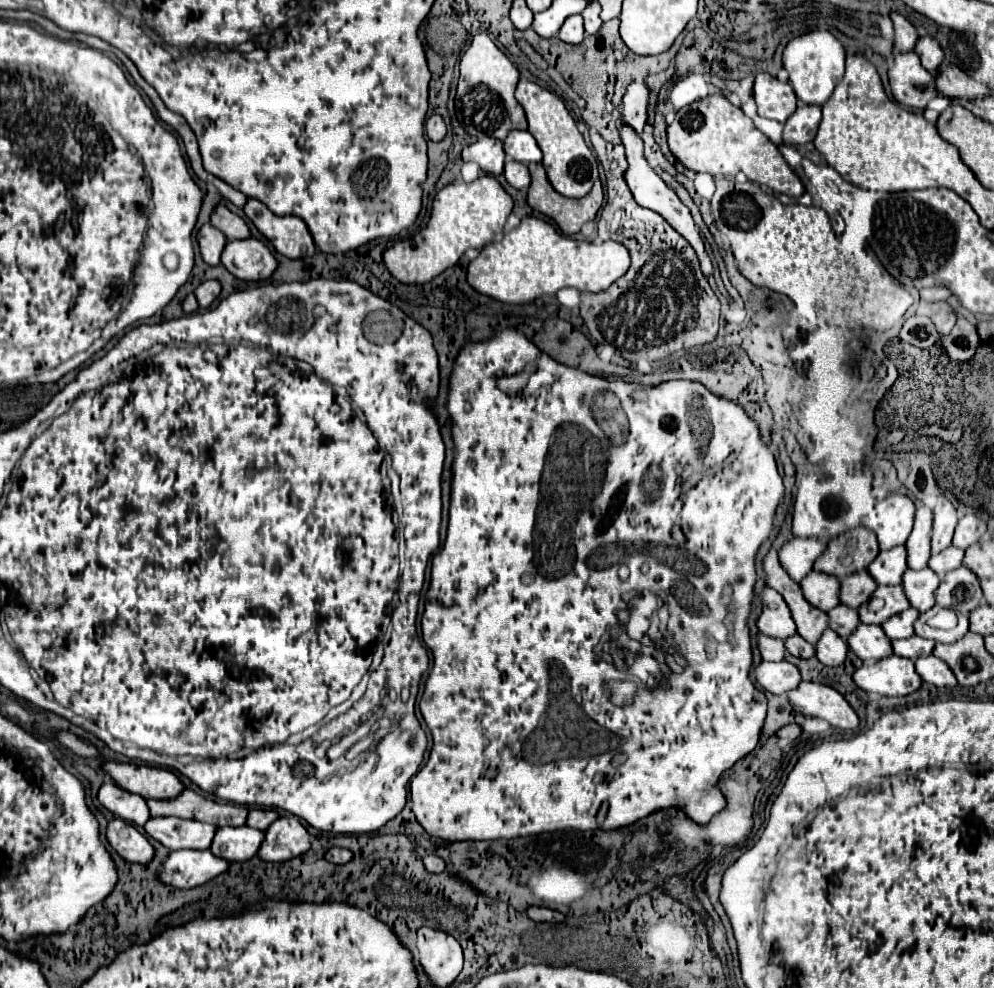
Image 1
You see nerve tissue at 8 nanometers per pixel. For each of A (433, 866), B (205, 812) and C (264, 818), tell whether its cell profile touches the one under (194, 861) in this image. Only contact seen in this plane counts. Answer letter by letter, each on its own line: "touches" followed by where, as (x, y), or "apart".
A: apart
B: apart
C: apart

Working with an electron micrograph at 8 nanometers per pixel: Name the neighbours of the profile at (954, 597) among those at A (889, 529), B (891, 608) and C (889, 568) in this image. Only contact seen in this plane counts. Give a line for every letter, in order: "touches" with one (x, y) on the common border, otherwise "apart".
A: apart
B: apart
C: apart

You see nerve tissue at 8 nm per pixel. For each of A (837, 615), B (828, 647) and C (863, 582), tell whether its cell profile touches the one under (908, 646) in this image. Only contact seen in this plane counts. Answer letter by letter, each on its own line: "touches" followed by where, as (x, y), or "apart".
A: apart
B: apart
C: apart

